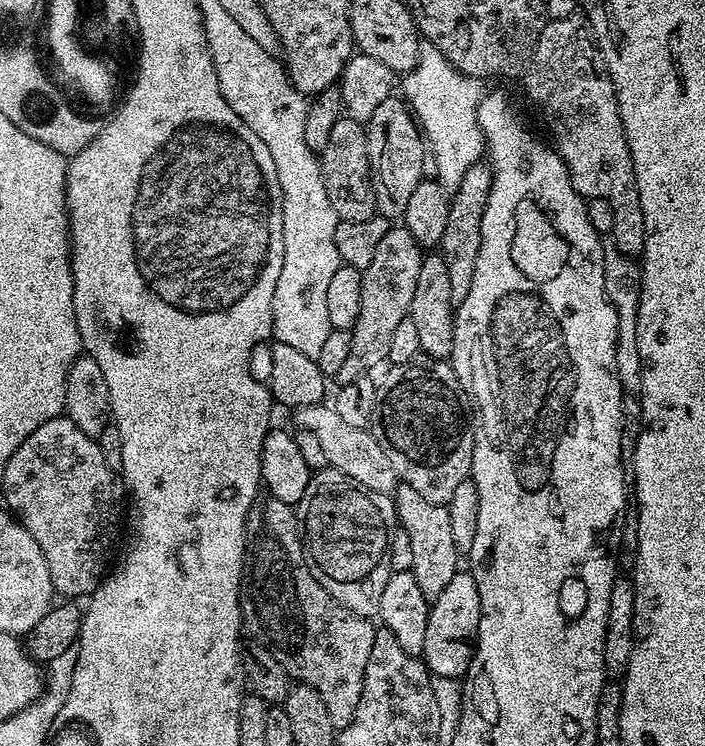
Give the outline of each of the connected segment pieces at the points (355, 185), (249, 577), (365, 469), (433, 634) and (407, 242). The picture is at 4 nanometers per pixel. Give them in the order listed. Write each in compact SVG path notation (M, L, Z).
M342 118L334 122L334 130L330 130L330 142L326 142L318 159L320 173L324 176L326 198L330 198L330 206L334 206L340 220L366 222L366 218L377 215L372 167L368 157L368 133L361 121Z
M264 494L250 506L246 518L244 539L244 574L240 581L240 615L243 627L256 642L263 641L269 654L288 671L293 681L310 686L326 702L332 727L339 730L354 722L358 698L362 698L362 682L370 650L374 647L377 629L371 619L344 608L310 574L304 561L304 547L296 523L293 505L278 502L278 498Z
M328 402L302 406L295 409L294 416L296 416L297 429L305 428L310 430L310 434L316 435L331 467L337 468L342 474L346 474L354 482L370 490L395 493L398 477L394 466L390 466L390 458L386 458L386 450L378 446L378 442L368 428L349 426Z
M471 572L454 574L450 582L438 594L436 600L431 601L426 622L426 646L424 647L423 661L428 666L432 676L445 676L450 679L463 677L472 664L472 656L476 652L476 635L480 621L480 599L478 598L478 582L474 582Z
M389 227L370 266L362 269L362 303L358 306L358 318L350 329L350 355L342 365L342 370L338 370L334 377L337 385L354 382L360 376L369 375L373 371L371 368L379 360L387 361L394 329L398 322L402 322L402 318L409 315L410 302L414 302L414 282L418 282L418 266L422 266L424 257L420 243L408 233L407 228Z

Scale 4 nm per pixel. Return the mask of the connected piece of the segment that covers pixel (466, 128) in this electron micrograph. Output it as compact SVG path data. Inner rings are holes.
M431 46L421 47L418 62L411 70L403 73L402 80L403 99L416 117L424 142L431 145L434 153L438 165L435 179L442 190L456 193L458 186L462 186L462 178L466 178L466 170L481 163L486 152L478 118L481 81L459 72L438 49Z

